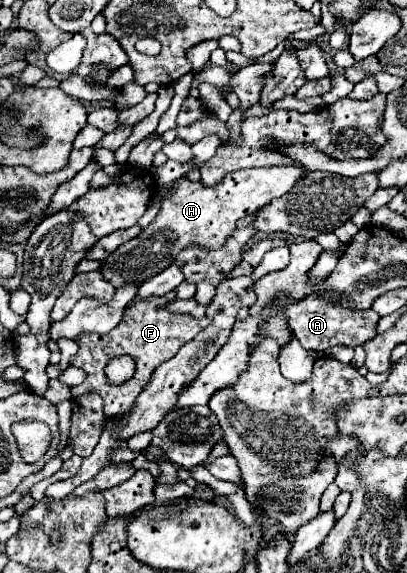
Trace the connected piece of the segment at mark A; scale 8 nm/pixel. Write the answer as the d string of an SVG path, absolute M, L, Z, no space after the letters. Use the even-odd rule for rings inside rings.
M315 293L315 297L307 297L291 307L287 307L289 327L305 349L325 351L335 345L357 347L357 345L371 341L377 335L377 323L381 317L373 309L349 311L349 309L343 309L341 305L331 303L331 297L335 297L335 295L333 293Z

